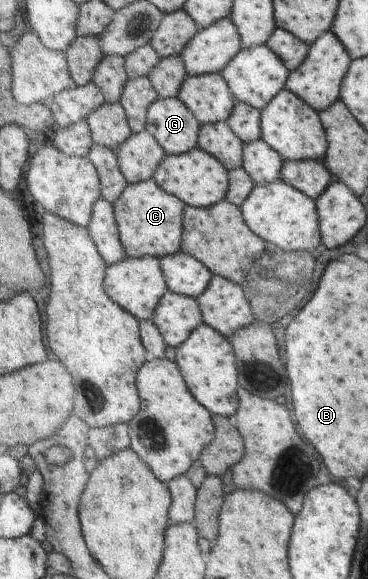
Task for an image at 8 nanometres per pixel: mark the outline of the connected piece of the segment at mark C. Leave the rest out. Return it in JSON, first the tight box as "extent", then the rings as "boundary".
{"extent":[115,178,187,258],"boundary":[[[155,178],[130,183],[122,198],[115,202],[121,239],[130,257],[146,255],[162,258],[181,253],[185,237],[187,202],[168,192]]]}

